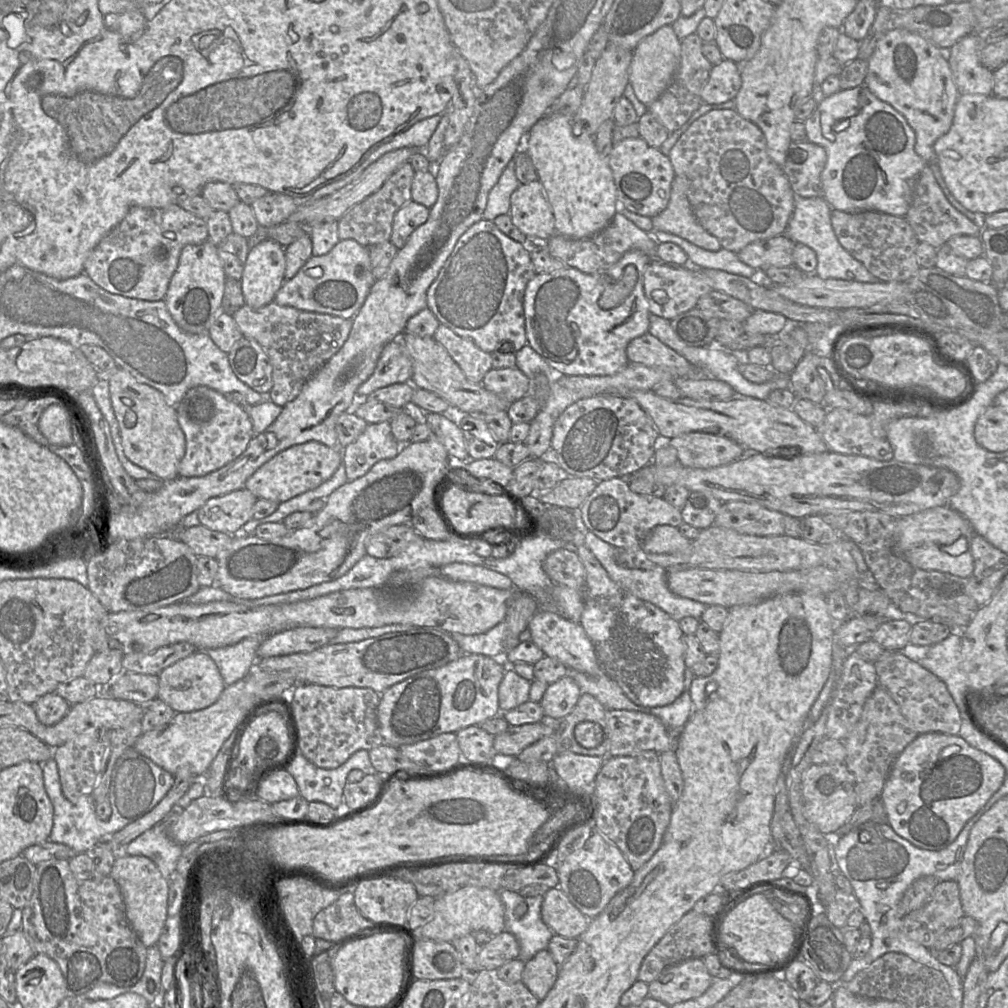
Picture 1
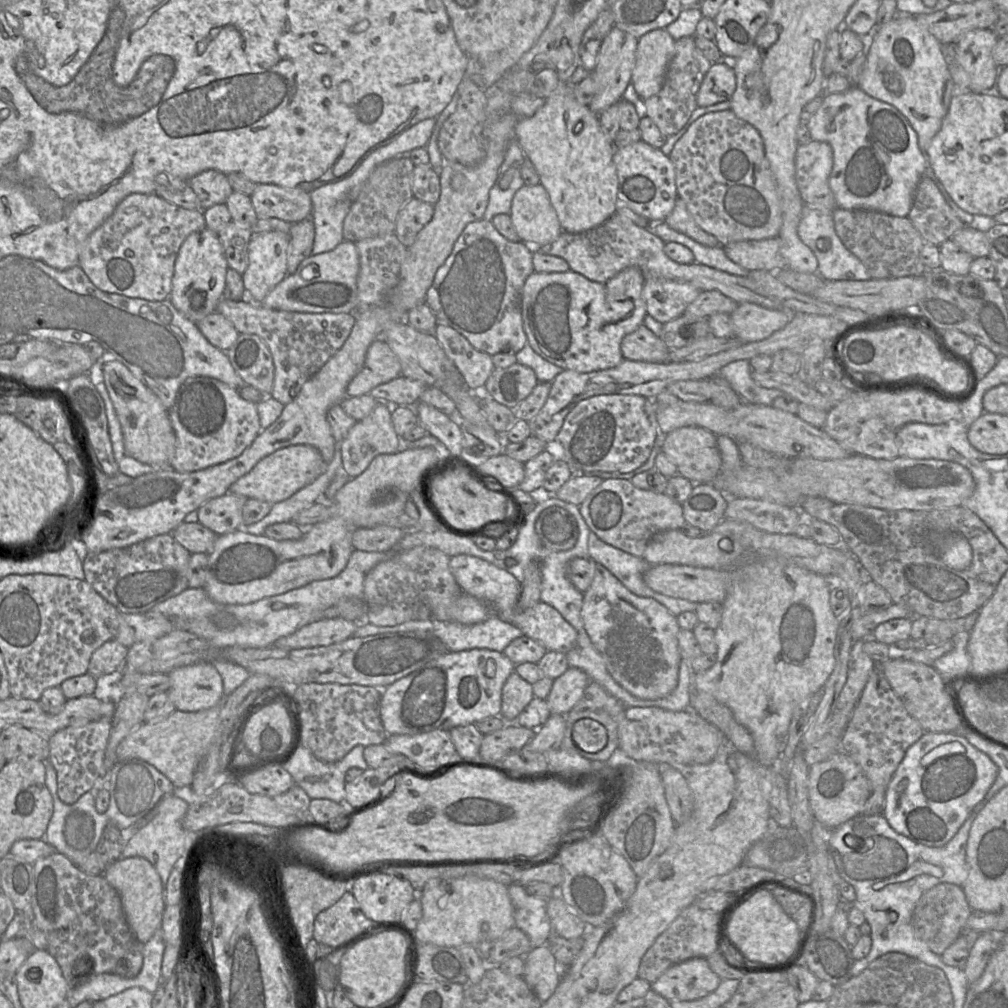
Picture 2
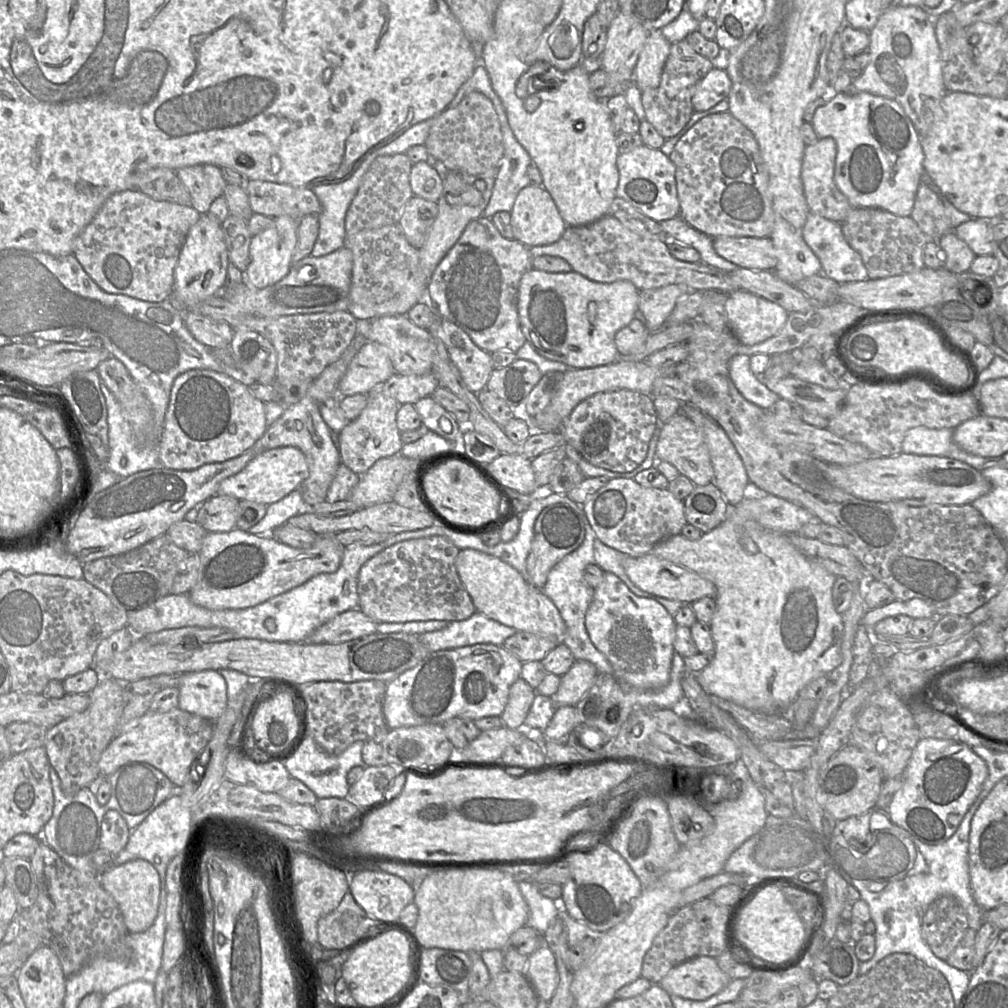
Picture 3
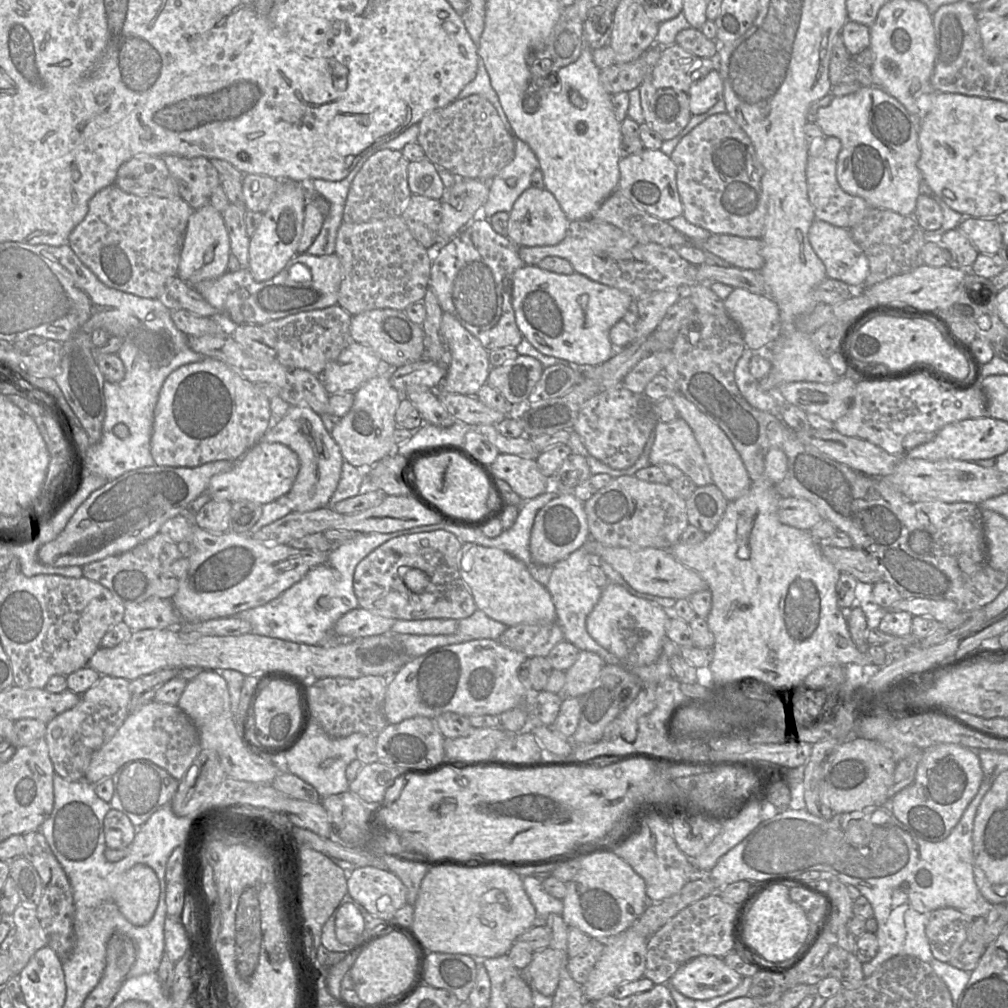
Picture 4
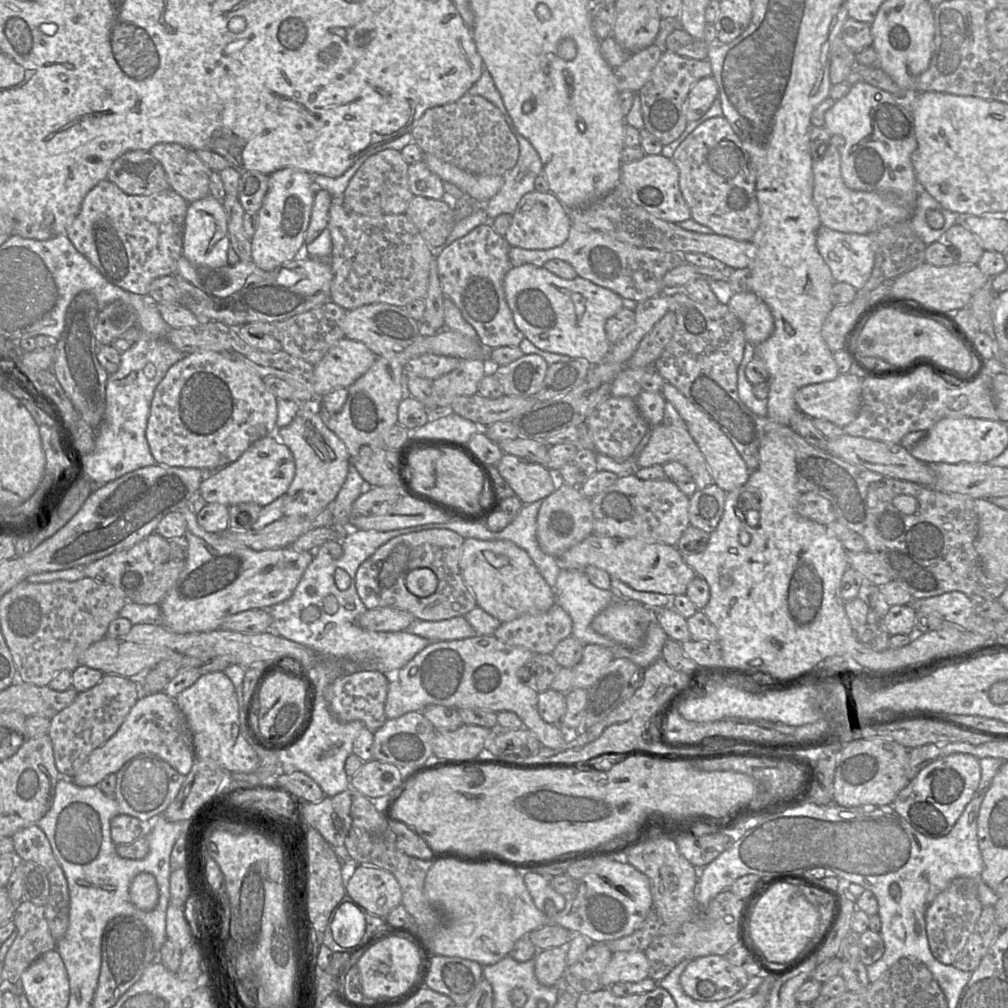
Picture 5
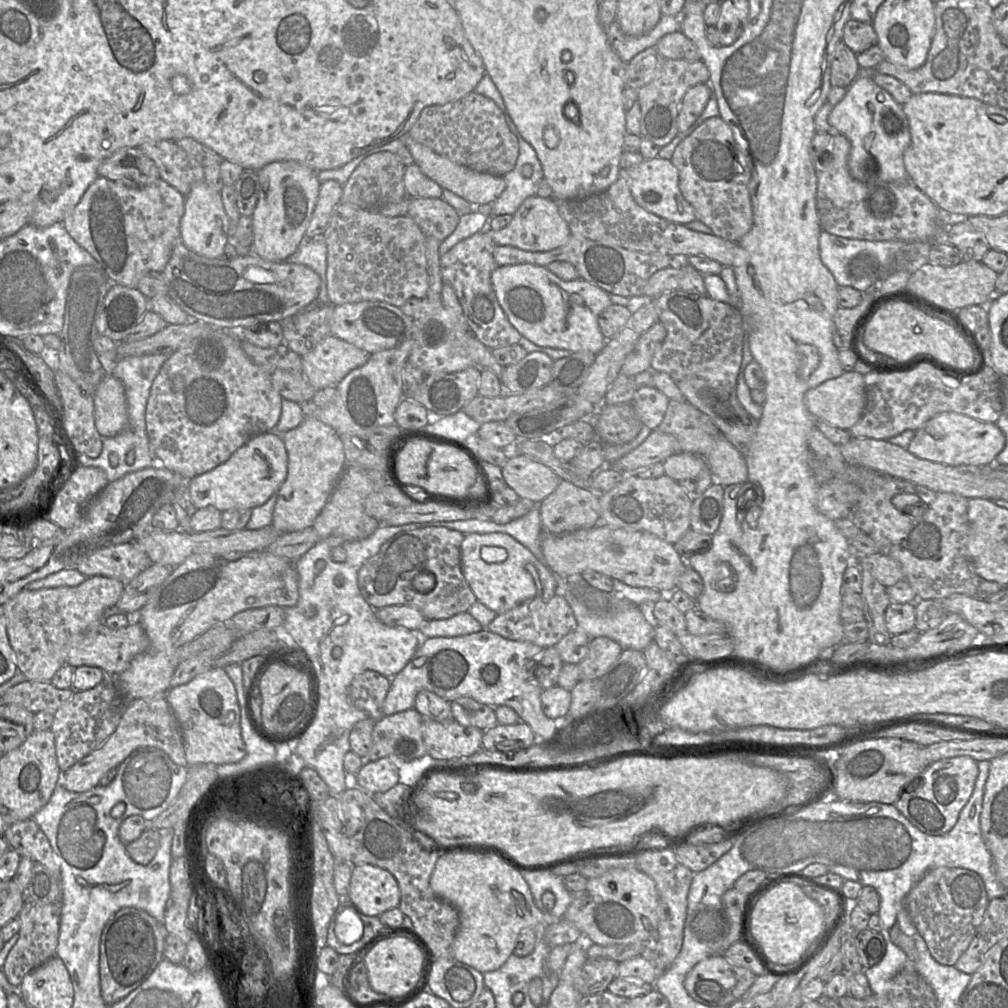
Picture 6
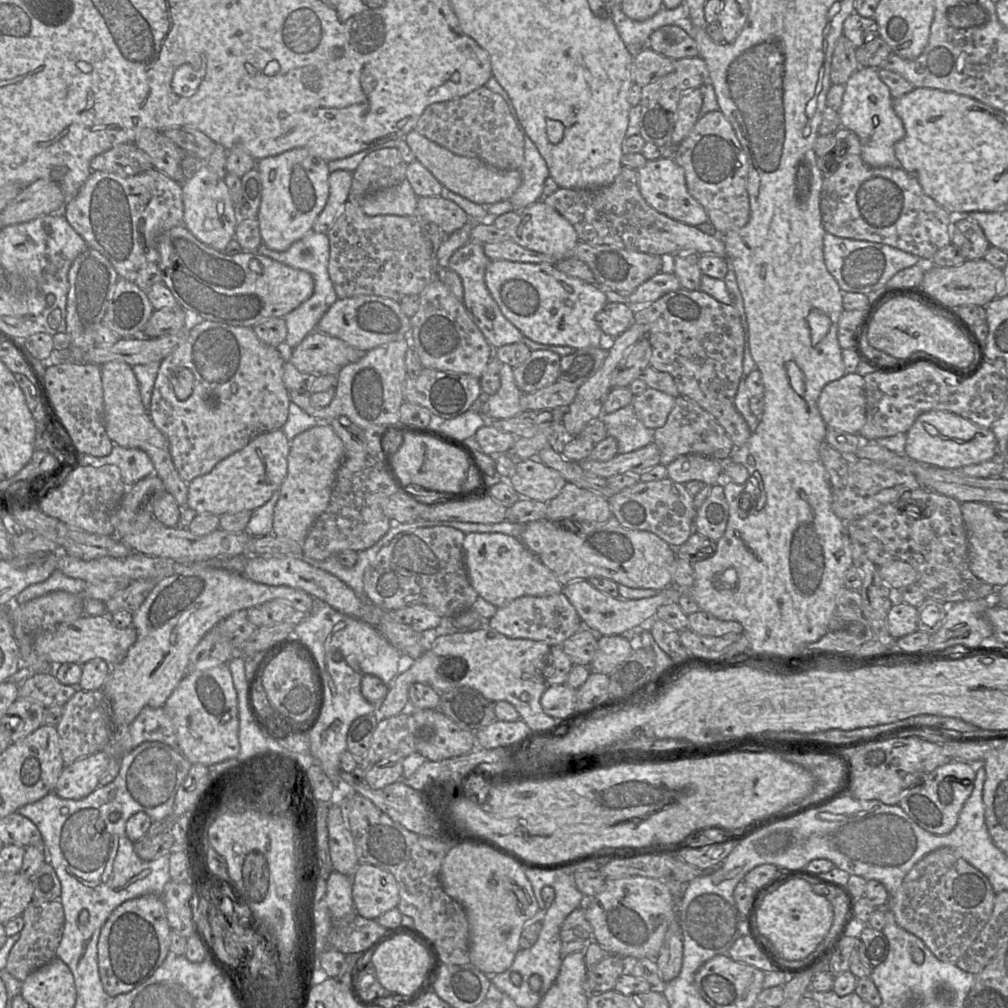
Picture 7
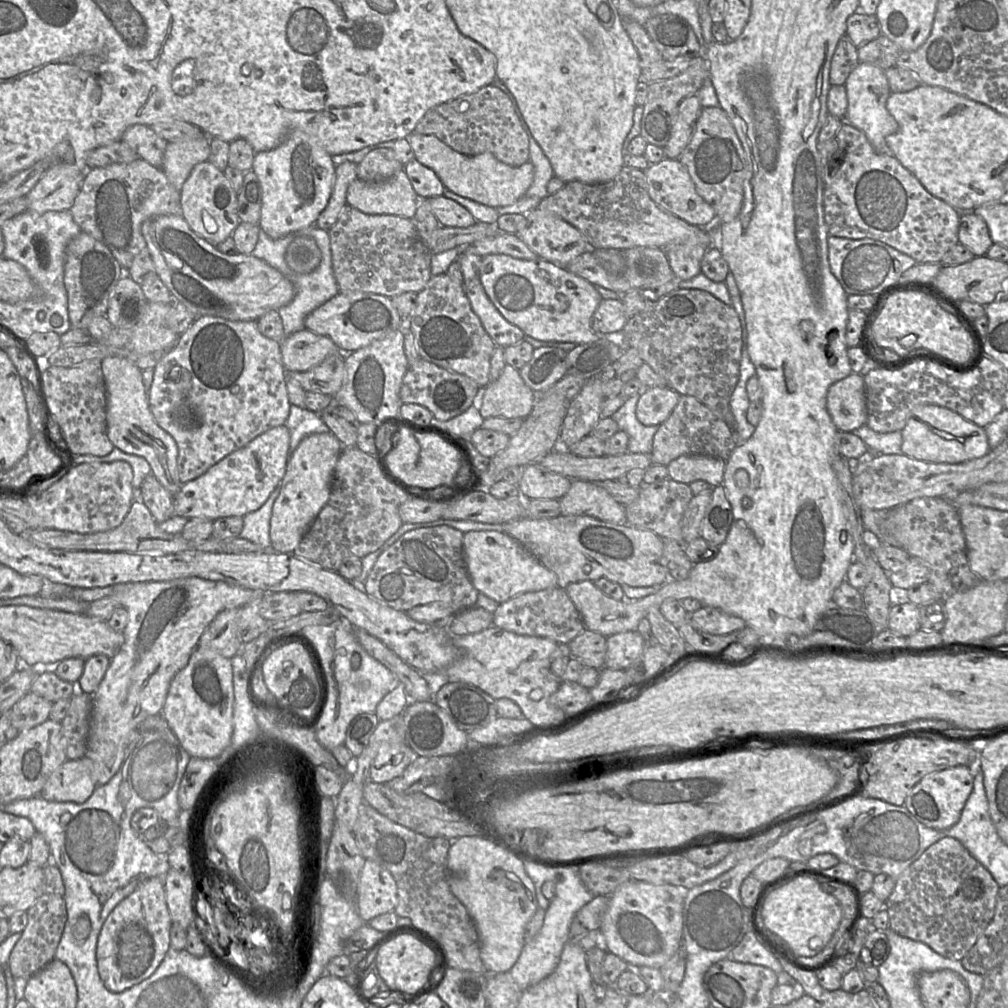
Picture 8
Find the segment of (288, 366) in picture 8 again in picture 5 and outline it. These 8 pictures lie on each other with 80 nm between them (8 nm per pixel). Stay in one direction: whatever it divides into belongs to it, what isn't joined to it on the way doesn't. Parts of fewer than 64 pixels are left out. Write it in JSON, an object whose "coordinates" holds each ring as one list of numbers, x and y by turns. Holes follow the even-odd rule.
{"coordinates":[[340,339,314,365,316,398,337,388,348,388,374,364,376,356,364,343]]}

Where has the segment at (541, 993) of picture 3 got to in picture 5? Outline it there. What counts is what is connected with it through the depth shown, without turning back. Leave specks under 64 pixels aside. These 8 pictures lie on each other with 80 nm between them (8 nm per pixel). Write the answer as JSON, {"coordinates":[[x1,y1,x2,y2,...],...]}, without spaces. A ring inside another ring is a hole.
{"coordinates":[[567,947,538,950,535,955,535,977,543,986,554,986,562,982,567,967]]}

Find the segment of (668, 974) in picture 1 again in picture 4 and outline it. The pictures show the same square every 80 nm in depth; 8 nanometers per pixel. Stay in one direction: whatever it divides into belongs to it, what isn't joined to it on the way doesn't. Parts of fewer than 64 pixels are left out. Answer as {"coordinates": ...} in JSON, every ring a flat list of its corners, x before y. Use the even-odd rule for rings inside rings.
{"coordinates":[[701,955,683,964,669,982,682,995,704,1001,729,993,742,979,723,958]]}

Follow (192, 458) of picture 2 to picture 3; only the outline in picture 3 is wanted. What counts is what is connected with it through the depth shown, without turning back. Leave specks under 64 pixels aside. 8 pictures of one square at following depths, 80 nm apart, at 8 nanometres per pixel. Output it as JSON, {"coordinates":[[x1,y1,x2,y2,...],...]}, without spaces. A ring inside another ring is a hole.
{"coordinates":[[188,370,173,381,158,443,159,459,163,467,174,470,194,470,208,463,227,461,251,448,266,429,265,403,253,396,246,384,223,372]]}

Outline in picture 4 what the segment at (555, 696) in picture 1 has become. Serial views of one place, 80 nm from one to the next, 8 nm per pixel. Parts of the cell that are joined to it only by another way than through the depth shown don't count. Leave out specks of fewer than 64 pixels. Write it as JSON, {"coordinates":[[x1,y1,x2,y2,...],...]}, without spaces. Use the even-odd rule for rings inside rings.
{"coordinates":[[580,651,574,664,565,671,562,696,580,698,591,688,605,665,596,653]]}

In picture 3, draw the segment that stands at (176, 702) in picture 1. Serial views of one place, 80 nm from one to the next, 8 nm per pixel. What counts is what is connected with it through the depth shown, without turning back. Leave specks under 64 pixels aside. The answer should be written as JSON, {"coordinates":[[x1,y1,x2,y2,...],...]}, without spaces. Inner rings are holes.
{"coordinates":[[216,670,185,673,178,688,178,707,210,721,217,720,228,706,227,684]]}

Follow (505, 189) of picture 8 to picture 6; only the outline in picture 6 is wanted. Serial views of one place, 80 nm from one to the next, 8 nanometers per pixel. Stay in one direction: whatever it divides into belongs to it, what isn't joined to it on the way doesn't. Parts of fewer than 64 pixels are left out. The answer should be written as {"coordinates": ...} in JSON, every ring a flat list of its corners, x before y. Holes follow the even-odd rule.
{"coordinates":[[409,135,405,137,404,145,406,145,411,152,414,163,420,167,426,176,437,182,443,189,450,190,472,205,493,203,506,188,506,182,503,176,477,172,466,166,455,163,449,158,416,142]]}

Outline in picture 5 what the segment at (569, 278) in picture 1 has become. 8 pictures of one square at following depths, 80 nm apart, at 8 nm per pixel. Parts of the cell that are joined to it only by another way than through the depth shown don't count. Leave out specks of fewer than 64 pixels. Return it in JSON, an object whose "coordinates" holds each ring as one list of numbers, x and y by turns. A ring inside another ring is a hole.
{"coordinates":[[532,264,512,267,504,276,503,288,515,325,534,346,570,358,584,358,591,365,604,360,611,347,605,323,623,308,620,295,579,276,566,280,544,266]]}

